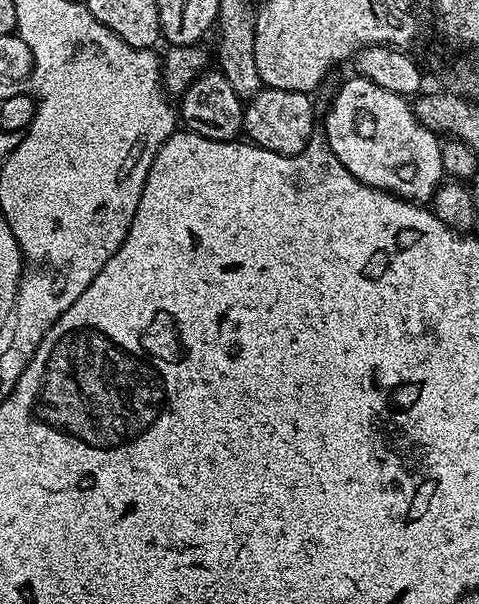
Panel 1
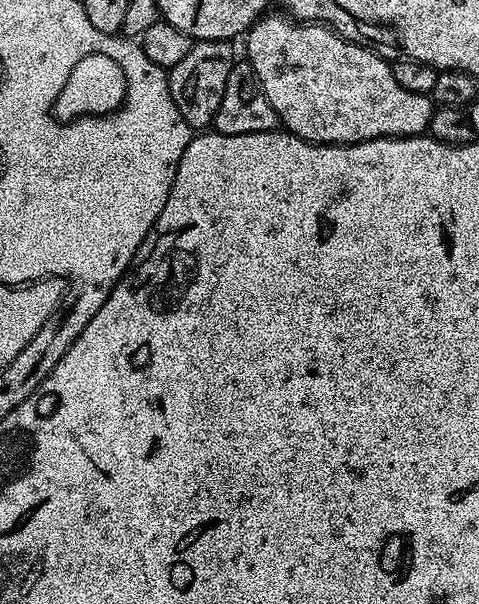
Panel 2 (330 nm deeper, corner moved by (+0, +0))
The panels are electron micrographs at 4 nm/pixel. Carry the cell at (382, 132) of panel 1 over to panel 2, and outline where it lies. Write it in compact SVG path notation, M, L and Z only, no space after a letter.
M265 14L248 29L246 39L243 41L244 48L248 51L246 63L254 70L256 80L260 83L262 94L266 94L266 102L270 102L270 106L274 106L274 114L278 114L280 124L294 136L301 136L303 140L309 140L311 144L357 144L358 142L366 142L367 140L377 140L378 138L386 138L387 136L418 136L428 131L428 123L434 111L434 101L431 96L423 96L422 94L414 94L404 87L398 86L398 82L392 73L392 65L384 57L379 56L377 52L373 52L370 48L363 48L361 44L349 44L347 40L343 40L338 33L332 31L331 28L317 24L315 22L297 22L287 15L272 16L273 14Z

